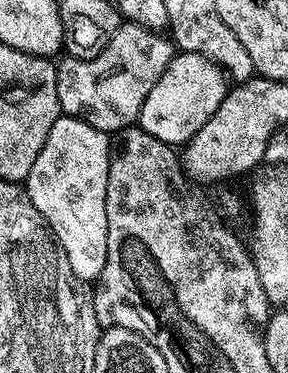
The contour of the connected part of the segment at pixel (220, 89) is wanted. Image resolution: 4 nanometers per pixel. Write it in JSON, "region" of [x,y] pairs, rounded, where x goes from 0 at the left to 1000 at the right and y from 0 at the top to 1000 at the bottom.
{"region":[[[632,137],[604,145],[566,206],[524,228],[524,249],[510,249],[510,271],[497,271],[483,338],[552,378],[639,389],[719,335],[747,292],[760,292],[785,241],[788,204],[767,172],[691,142]]]}

